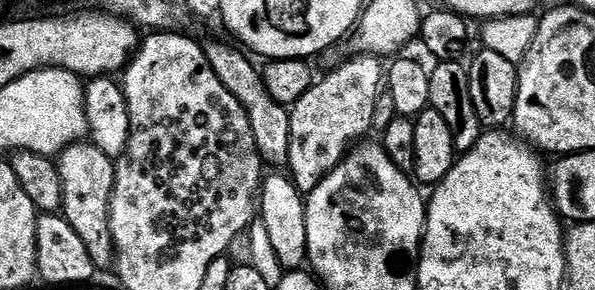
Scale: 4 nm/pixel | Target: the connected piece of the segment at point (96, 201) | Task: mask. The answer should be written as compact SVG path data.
M78 142L60 153L56 165L62 180L65 221L73 227L75 234L79 234L79 238L83 238L83 246L87 246L87 254L91 254L94 269L114 267L117 247L113 244L109 208L113 198L114 161L99 151L96 144Z

